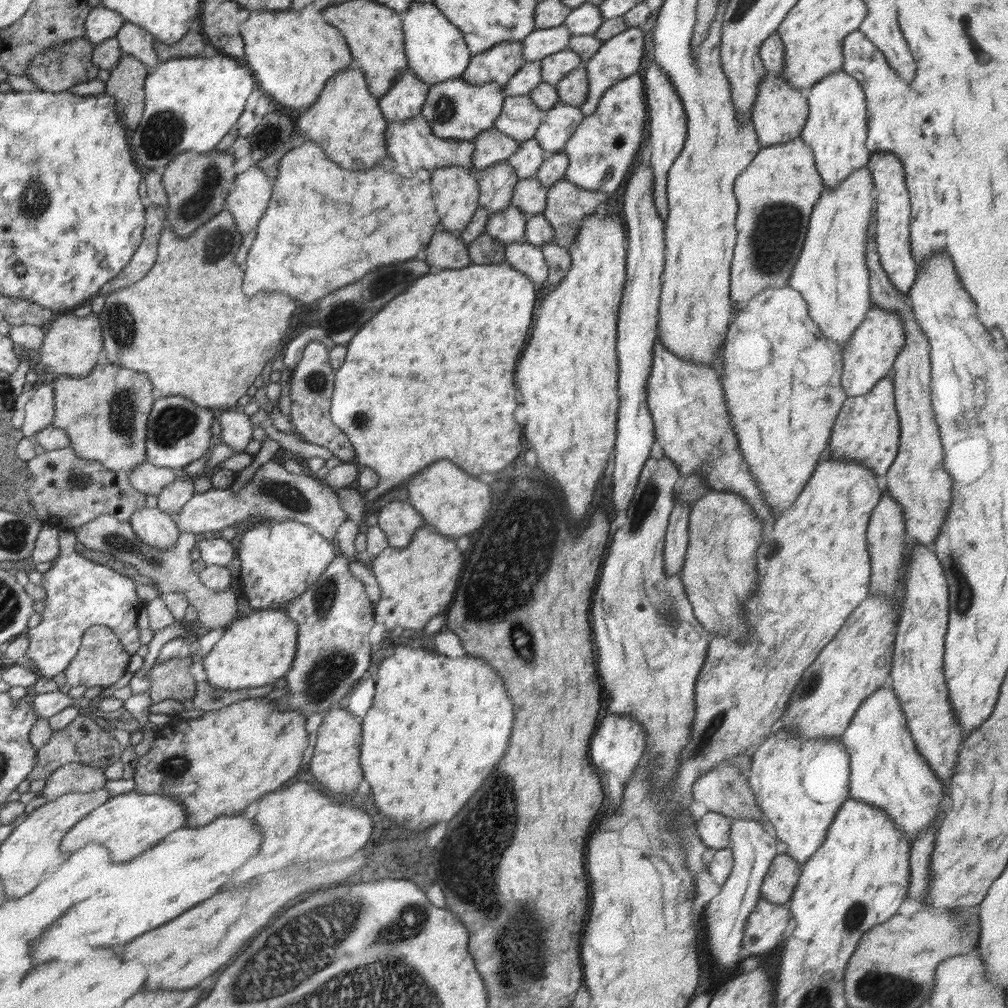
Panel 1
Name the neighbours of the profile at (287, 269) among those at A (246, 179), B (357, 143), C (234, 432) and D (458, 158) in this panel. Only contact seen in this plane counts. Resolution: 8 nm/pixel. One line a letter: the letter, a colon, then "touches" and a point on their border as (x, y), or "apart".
A: touches (266, 206)
B: touches (340, 164)
C: apart
D: touches (417, 172)

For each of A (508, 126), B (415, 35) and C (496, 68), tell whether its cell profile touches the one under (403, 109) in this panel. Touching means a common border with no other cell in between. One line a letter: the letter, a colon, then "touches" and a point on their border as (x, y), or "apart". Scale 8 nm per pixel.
A: apart
B: touches (418, 77)
C: apart

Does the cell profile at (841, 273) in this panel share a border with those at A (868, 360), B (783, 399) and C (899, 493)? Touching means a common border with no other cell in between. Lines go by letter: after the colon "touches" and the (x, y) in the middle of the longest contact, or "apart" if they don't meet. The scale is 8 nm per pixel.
A: touches (856, 328)
B: touches (813, 319)
C: touches (865, 262)

